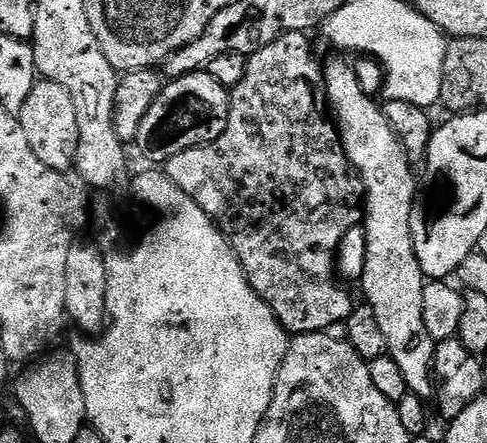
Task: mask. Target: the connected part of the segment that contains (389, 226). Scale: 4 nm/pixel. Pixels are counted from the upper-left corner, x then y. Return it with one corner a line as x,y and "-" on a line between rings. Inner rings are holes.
346,61
324,65
326,100
332,120
338,126
348,159
362,177
364,228
368,239
368,259
360,288
365,304
376,311
389,357
404,371
407,390
423,399
433,398
434,347
436,342
424,327
422,291
424,278
416,259
410,216
420,188
416,173
410,170
408,152
383,113
383,106
366,94
358,73

